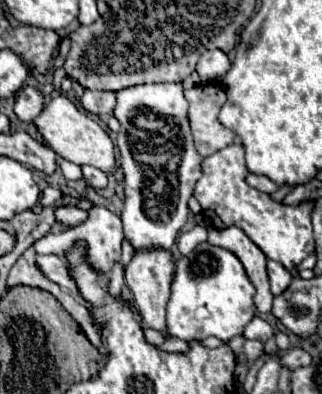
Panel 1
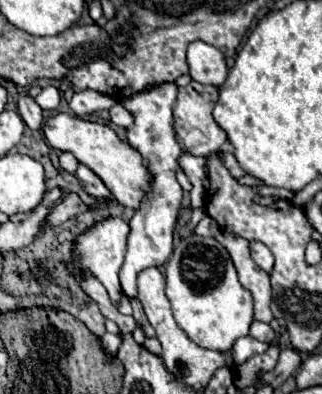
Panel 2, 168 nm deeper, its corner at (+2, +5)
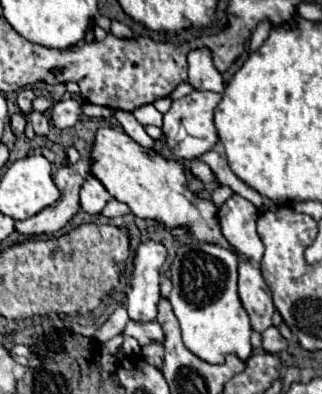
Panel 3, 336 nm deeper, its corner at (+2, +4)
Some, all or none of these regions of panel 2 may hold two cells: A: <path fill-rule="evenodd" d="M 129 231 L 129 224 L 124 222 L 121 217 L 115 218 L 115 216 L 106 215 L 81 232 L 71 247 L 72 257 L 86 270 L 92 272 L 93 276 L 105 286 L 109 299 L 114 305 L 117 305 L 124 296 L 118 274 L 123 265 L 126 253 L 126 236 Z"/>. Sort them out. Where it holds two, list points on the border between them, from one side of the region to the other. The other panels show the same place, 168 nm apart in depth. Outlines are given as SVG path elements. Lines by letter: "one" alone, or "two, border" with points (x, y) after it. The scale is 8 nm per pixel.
A: one

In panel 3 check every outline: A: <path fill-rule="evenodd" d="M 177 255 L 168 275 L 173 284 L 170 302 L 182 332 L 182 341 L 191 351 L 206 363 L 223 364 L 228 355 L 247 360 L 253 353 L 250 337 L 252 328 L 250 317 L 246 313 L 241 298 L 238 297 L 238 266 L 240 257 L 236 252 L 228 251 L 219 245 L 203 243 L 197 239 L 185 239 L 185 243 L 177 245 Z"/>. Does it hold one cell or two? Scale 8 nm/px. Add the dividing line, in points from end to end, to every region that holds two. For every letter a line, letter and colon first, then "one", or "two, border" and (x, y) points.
A: one

